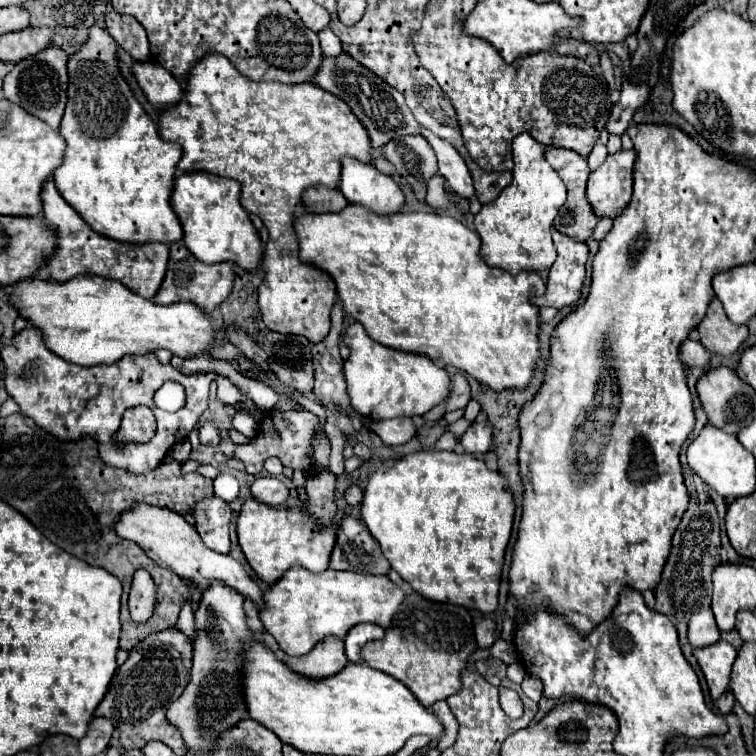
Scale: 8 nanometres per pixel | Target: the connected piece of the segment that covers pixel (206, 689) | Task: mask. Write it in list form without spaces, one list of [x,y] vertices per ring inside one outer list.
[[[215,580],[213,586],[203,590],[199,608],[195,612],[197,638],[193,642],[193,668],[191,682],[183,696],[171,704],[167,718],[175,724],[189,750],[211,752],[219,734],[235,726],[241,718],[247,718],[243,688],[241,688],[241,664],[243,664],[243,644],[251,636],[245,612],[243,596],[227,584]]]

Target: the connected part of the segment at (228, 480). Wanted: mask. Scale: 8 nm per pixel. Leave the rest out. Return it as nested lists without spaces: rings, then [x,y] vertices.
[[[219,472],[219,476],[213,480],[213,486],[215,486],[215,496],[219,496],[227,502],[235,500],[239,494],[239,482],[229,472]]]

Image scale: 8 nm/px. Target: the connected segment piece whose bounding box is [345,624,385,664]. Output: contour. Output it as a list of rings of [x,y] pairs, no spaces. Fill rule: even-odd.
[[[357,624],[355,628],[351,628],[345,636],[345,652],[347,658],[351,662],[361,662],[361,648],[369,642],[369,640],[381,640],[385,636],[385,630],[375,626],[375,624]]]

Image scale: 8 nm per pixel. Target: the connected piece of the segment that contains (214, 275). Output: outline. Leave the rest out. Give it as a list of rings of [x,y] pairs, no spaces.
[[[173,242],[169,246],[171,254],[169,254],[169,268],[165,274],[165,280],[159,288],[159,292],[155,294],[153,302],[167,306],[173,302],[195,302],[205,314],[211,314],[231,292],[233,288],[233,270],[229,262],[221,262],[221,264],[201,264],[185,246],[183,242]]]

